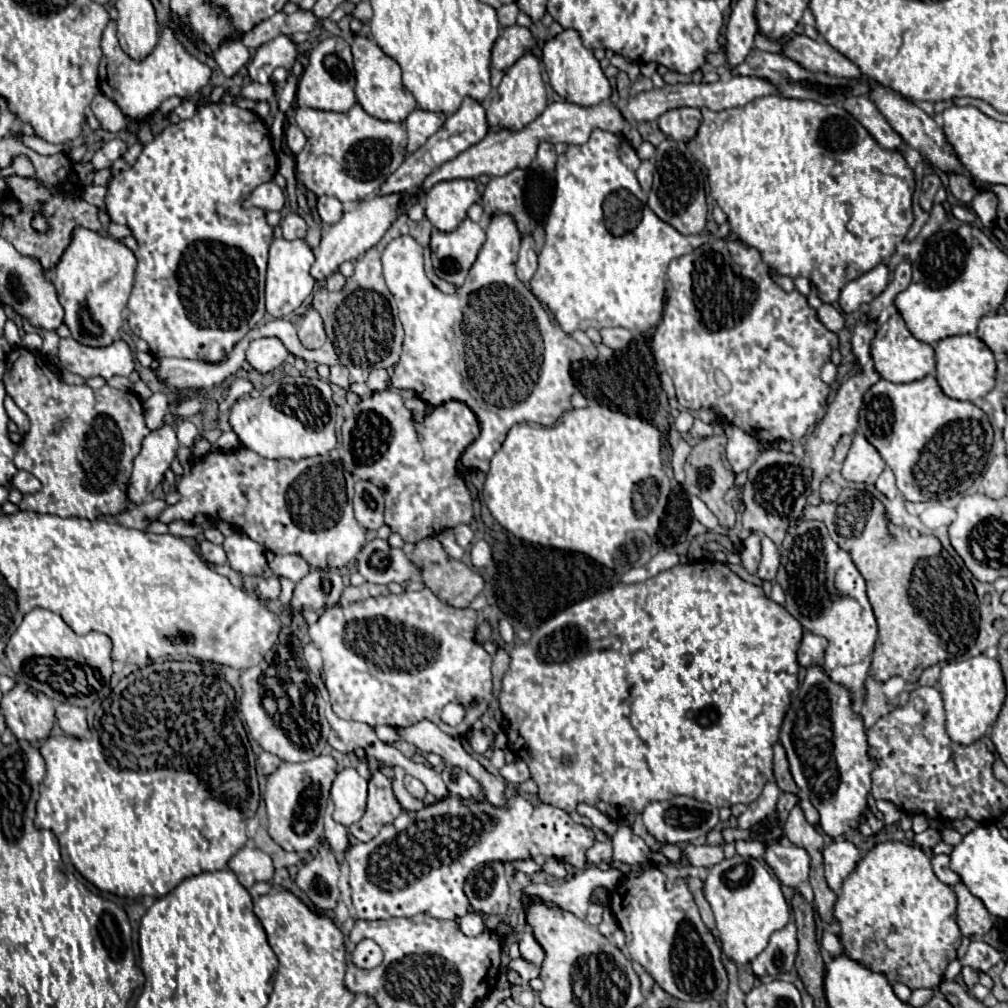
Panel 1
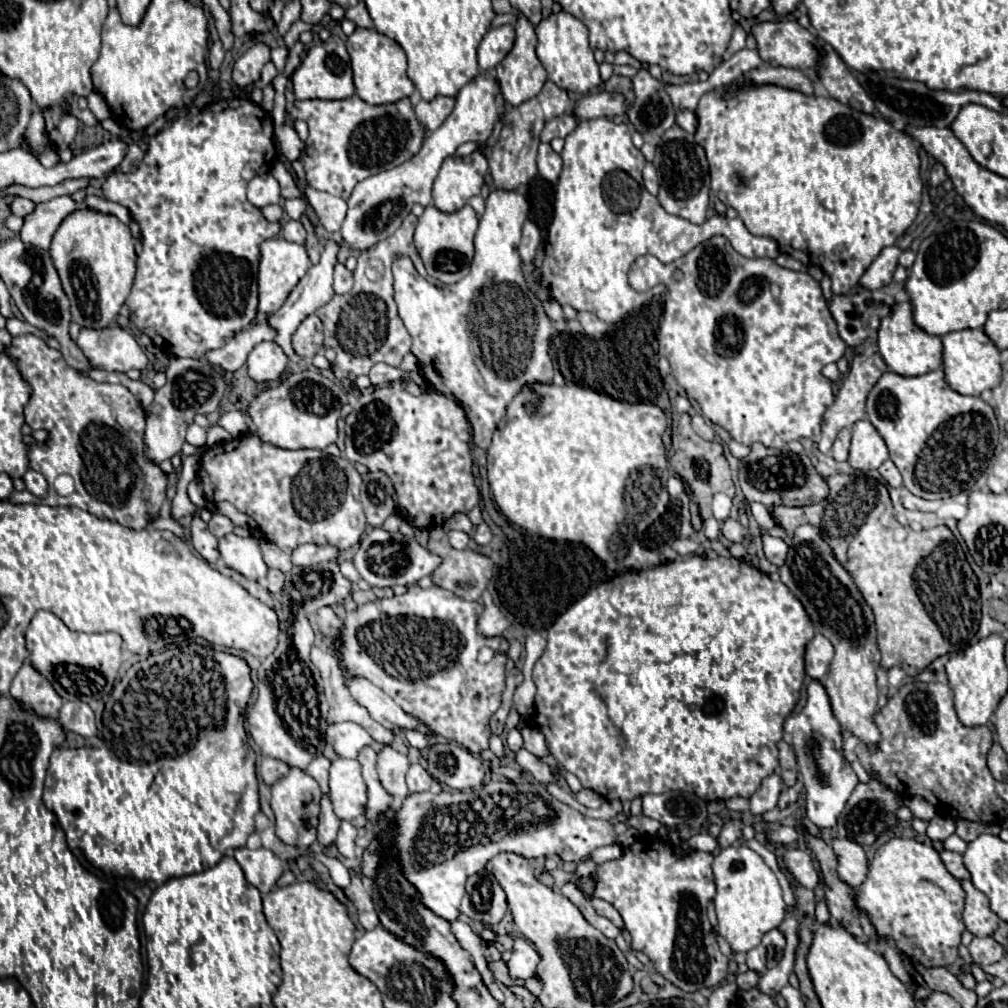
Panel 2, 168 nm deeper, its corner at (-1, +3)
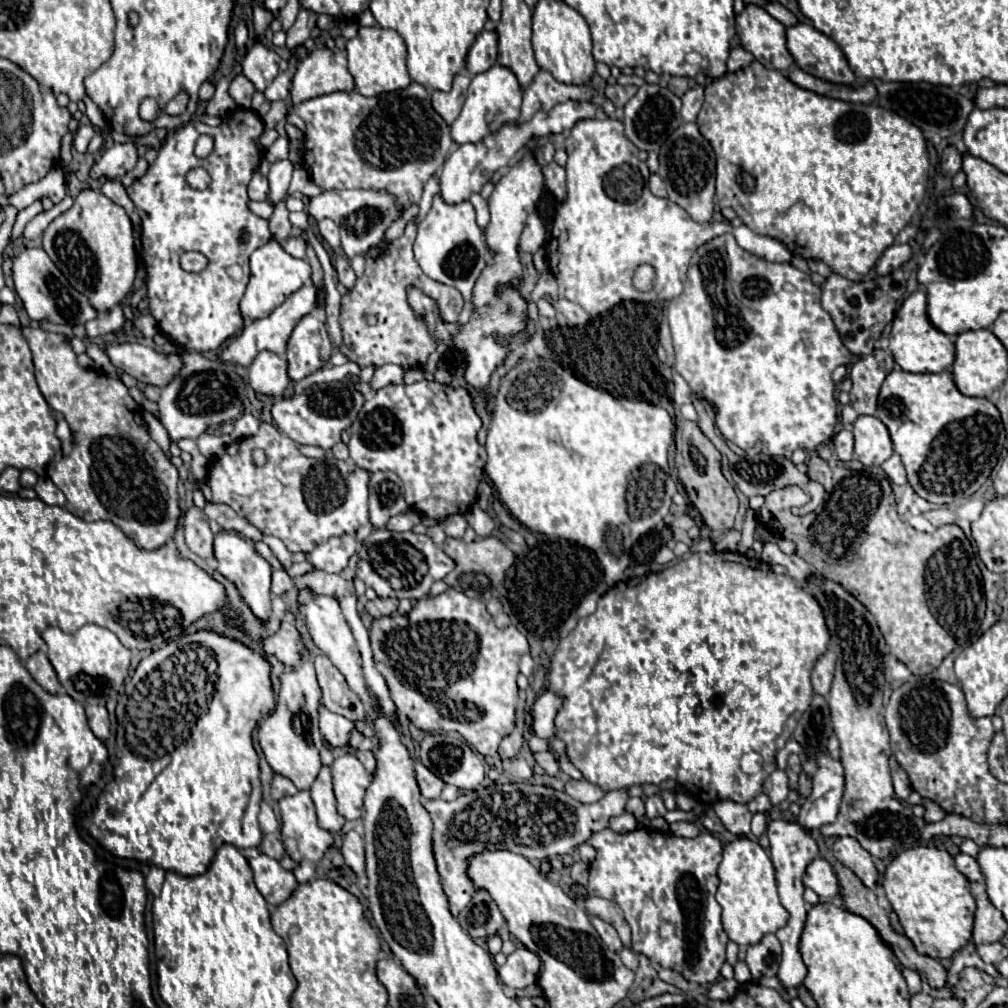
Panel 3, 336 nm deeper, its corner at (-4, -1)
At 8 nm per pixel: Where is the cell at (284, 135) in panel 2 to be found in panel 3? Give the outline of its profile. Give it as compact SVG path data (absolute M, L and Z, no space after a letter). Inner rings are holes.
M280 160L274 162L270 166L270 174L268 174L268 182L270 182L270 190L268 190L268 202L270 204L278 204L284 200L286 192L288 192L288 184L290 184L290 176L292 176L292 164L290 160Z

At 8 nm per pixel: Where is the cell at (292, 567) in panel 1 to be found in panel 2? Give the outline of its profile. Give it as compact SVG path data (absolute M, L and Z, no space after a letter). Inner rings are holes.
M303 544L293 550L291 562L293 566L313 566L325 560L337 560L337 548L319 546L319 544Z

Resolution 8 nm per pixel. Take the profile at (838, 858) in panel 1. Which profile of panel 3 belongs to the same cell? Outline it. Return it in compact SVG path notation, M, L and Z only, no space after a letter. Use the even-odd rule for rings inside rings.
M844 836L844 838L836 838L834 842L834 856L848 866L868 888L876 888L878 884L878 870L872 862L872 856L860 846L860 842L856 838Z

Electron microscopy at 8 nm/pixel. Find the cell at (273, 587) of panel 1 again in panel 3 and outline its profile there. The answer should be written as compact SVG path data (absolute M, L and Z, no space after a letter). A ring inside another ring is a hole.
M274 570L272 572L272 594L282 596L284 592L288 592L292 588L294 588L294 582L284 570Z

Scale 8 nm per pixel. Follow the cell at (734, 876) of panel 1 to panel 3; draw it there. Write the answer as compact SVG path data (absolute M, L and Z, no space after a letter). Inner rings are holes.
M740 836L724 846L724 856L718 866L718 892L716 900L722 906L722 924L732 942L738 946L752 946L764 934L776 932L788 922L788 910L780 904L776 892L776 878L770 856L764 848L746 836Z

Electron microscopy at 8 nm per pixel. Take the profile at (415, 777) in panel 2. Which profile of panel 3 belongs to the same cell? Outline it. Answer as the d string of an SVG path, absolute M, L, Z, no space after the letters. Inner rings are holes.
M416 762L414 770L416 770L416 780L418 780L422 796L424 798L438 798L446 784L436 774L432 774L422 762Z

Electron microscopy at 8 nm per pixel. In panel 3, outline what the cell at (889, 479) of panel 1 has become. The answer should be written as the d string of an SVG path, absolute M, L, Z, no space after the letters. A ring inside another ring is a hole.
M892 454L884 464L882 464L884 472L892 478L892 482L896 484L906 484L906 470L902 466L902 460L898 454Z

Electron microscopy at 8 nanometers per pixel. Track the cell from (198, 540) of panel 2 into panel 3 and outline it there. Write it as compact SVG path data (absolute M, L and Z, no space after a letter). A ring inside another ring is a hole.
M192 506L184 512L184 534L186 534L186 544L200 558L212 558L214 556L214 552L212 552L214 534L208 526L208 518L204 516L204 512L200 508Z

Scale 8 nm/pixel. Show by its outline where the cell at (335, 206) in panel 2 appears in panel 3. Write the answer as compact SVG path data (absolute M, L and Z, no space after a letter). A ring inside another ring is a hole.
M320 220L320 222L318 222L318 230L320 230L322 238L330 244L332 250L338 250L338 248L340 248L338 228L336 228L336 224L332 224L332 220Z

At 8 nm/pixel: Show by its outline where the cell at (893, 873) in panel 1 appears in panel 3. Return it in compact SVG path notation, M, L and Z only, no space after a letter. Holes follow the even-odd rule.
M920 844L901 851L886 868L884 892L904 926L904 934L920 954L942 960L970 942L976 902L970 894L970 882L956 870L954 858L946 850Z

